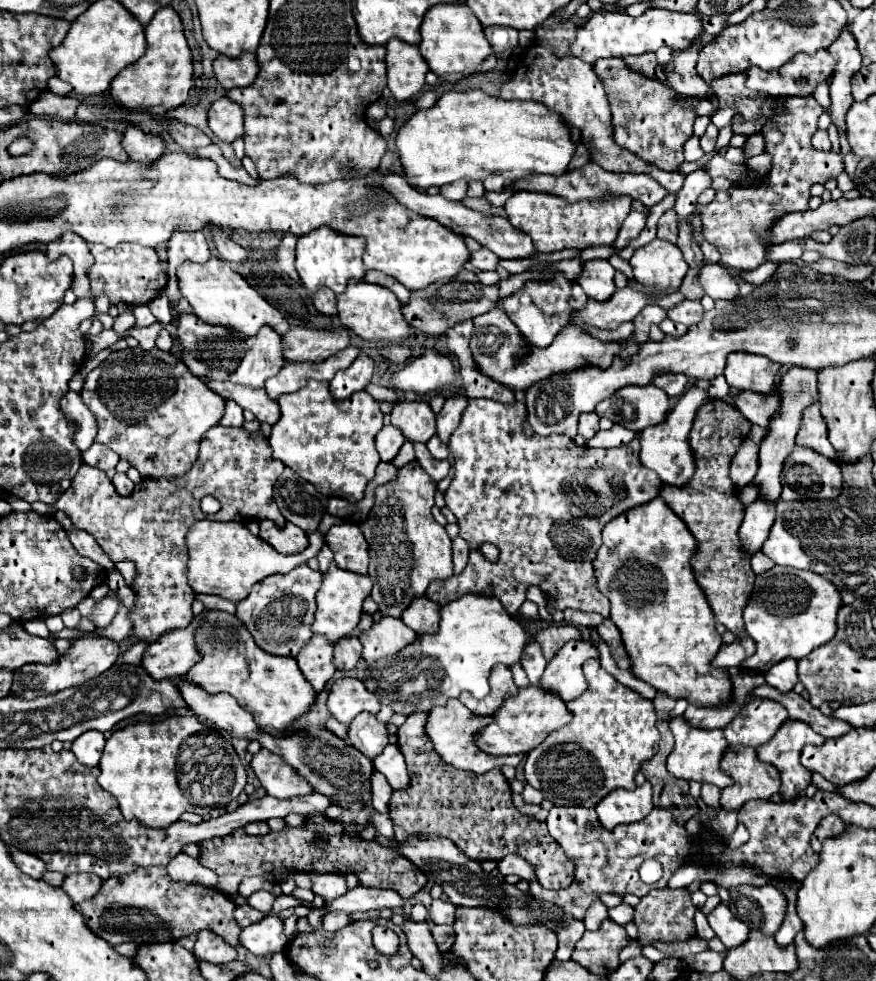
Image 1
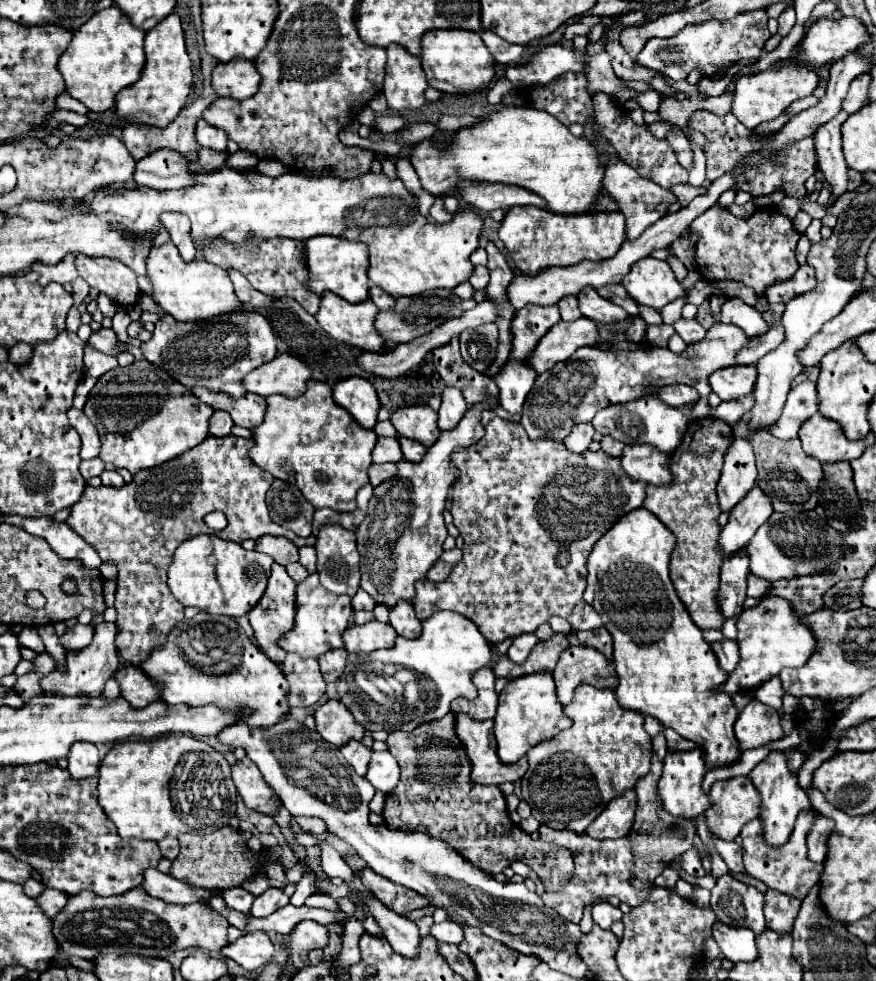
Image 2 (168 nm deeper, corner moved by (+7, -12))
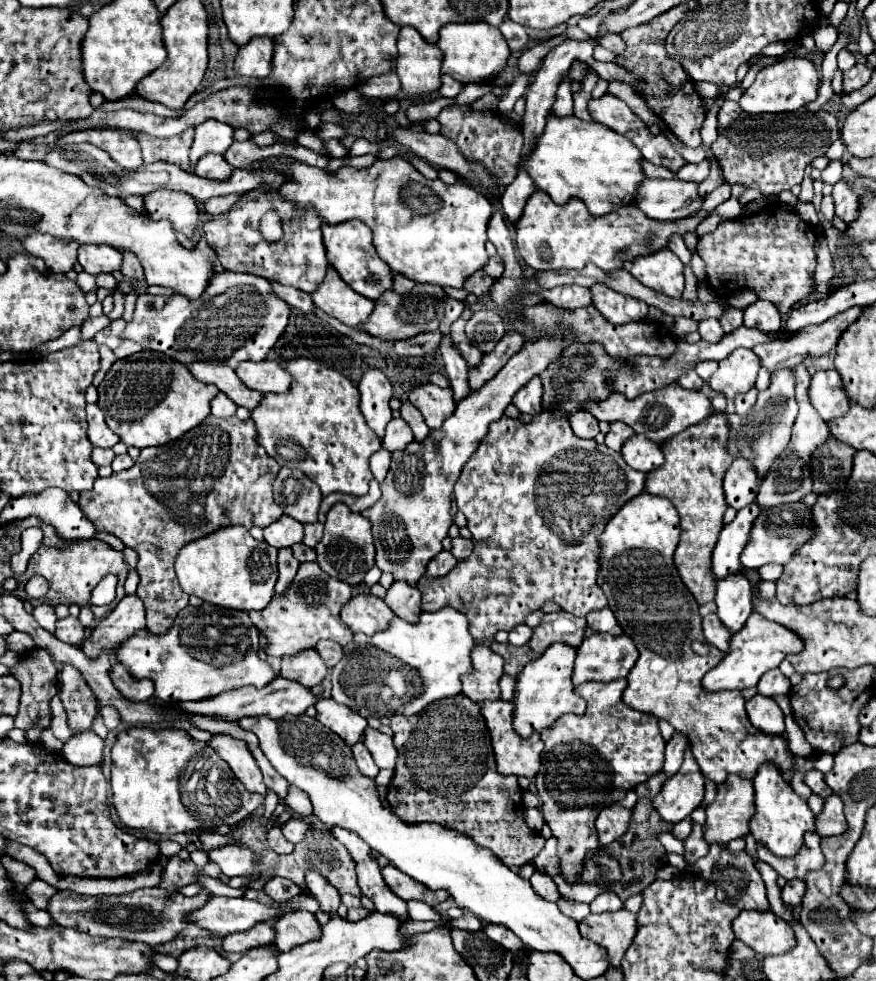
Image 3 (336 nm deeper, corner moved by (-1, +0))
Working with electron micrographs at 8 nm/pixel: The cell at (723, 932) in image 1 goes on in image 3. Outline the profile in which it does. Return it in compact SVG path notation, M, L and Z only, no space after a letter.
M741 911L733 921L735 937L757 955L783 955L795 947L793 927L771 911Z

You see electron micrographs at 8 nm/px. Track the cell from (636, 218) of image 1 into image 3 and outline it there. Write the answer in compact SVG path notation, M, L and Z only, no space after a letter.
M645 179L635 205L651 219L675 221L695 215L703 207L699 185L681 179Z

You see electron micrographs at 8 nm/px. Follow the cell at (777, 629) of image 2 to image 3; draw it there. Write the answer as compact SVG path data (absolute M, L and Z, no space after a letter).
M751 613L747 619L747 625L731 637L731 645L727 655L721 659L717 667L713 667L705 677L703 677L703 689L705 691L723 691L723 689L745 689L745 687L755 687L759 677L767 673L769 669L775 669L785 655L789 653L799 653L803 649L803 641L795 637L789 629L783 629L783 625L775 625L773 621L767 621L765 617L759 617L757 613Z

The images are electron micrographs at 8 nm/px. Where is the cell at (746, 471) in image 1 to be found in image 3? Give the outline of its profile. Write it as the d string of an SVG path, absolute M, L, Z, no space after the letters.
M737 457L729 471L725 473L725 497L729 507L733 509L743 509L751 503L755 503L757 489L759 489L759 479L755 477L755 471L751 469L749 461Z

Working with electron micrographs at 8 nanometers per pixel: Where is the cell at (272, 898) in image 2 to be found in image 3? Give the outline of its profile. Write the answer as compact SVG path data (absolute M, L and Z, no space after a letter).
M273 877L273 879L269 879L269 881L265 883L263 891L265 891L271 899L275 899L275 901L279 901L279 903L287 903L289 899L293 899L295 895L301 893L301 889L299 889L293 881L283 879L283 877Z

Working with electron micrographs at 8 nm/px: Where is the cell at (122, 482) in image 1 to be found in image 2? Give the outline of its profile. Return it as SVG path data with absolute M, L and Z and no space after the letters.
M103 471L99 477L101 477L105 487L121 487L125 483L123 477L117 471Z

